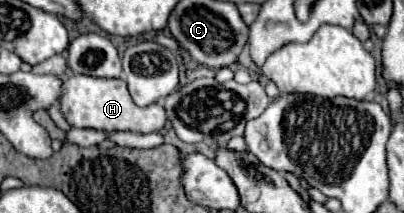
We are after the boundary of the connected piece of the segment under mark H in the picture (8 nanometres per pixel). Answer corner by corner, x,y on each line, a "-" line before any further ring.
69,75
63,83
61,111
71,127
101,129
101,131
131,131
131,133
159,133
167,123
167,113
159,103
149,107
135,105
127,83
123,79
99,79
89,75

